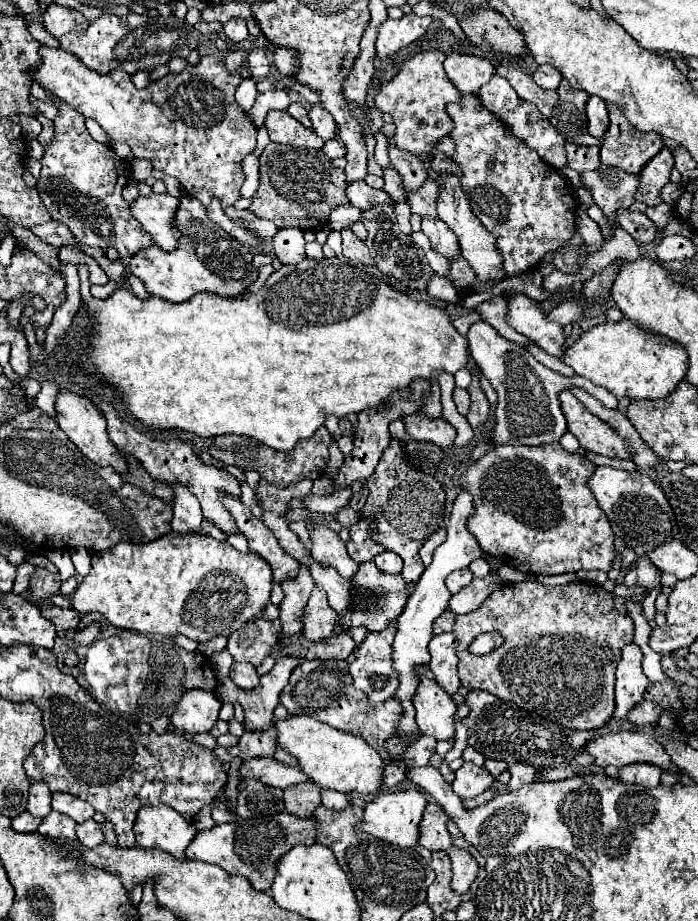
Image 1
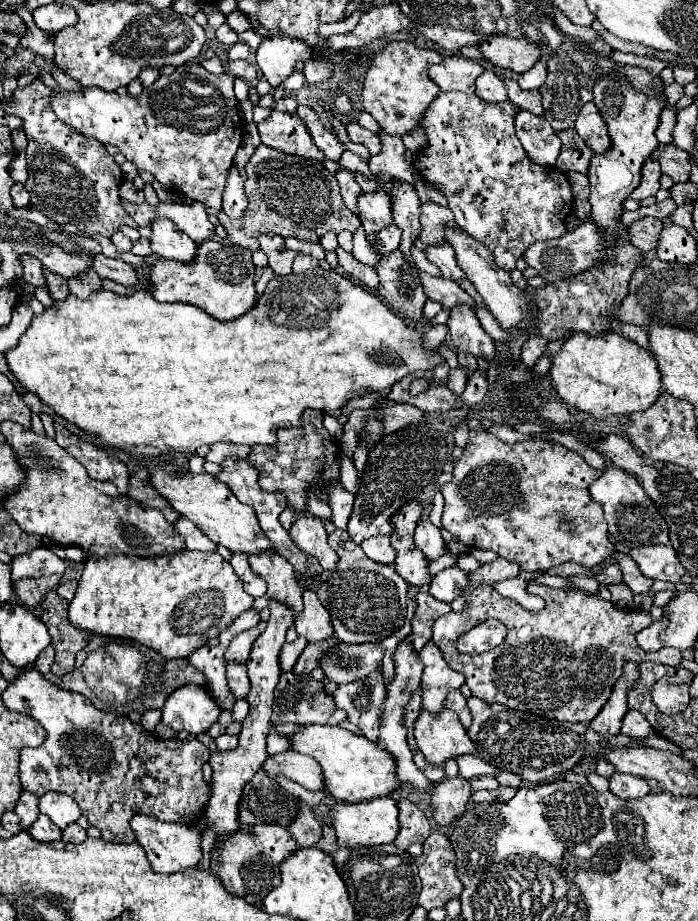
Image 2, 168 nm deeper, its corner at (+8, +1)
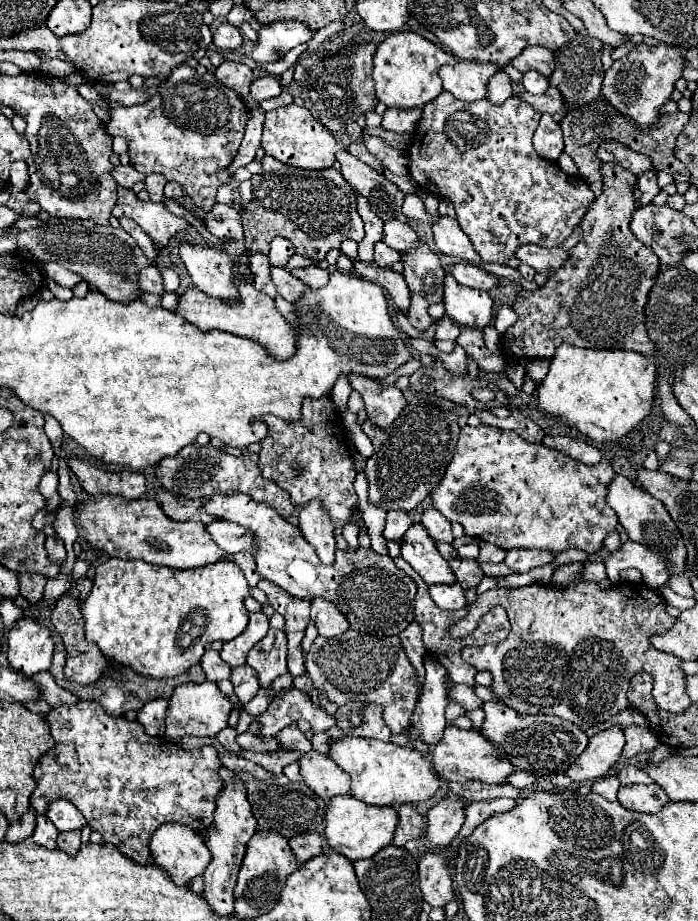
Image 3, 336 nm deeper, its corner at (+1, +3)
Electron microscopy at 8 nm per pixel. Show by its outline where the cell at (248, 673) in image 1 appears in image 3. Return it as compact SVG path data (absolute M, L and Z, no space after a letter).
M243 664L243 666L237 666L231 670L231 684L233 684L233 690L235 690L235 696L241 704L247 704L259 690L259 680L257 680L257 672Z

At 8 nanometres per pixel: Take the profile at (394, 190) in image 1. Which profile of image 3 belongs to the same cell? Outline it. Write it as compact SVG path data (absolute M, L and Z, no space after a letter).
M389 108L383 116L383 128L393 130L393 132L415 132L421 112L423 112L421 108L413 108L413 110Z

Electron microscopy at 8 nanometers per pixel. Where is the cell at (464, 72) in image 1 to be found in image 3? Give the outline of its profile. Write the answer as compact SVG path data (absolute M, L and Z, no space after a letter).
M459 60L455 66L441 66L439 78L443 80L443 88L457 100L475 102L487 96L487 84L497 70L499 68L493 64Z

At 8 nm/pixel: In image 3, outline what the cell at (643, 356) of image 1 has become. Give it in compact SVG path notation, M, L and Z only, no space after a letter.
M561 344L537 390L537 402L545 414L575 428L595 444L605 444L627 436L651 414L653 390L655 362L651 356L629 350L591 350Z

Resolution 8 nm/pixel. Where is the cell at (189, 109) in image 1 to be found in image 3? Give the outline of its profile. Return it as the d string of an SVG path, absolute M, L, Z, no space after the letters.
M181 64L149 102L129 108L111 102L109 114L111 122L105 124L105 130L127 140L135 170L143 174L159 172L167 180L179 182L197 208L203 212L213 208L219 190L217 170L227 168L237 156L249 120L249 110L235 90L217 82L213 74L199 76L193 68Z

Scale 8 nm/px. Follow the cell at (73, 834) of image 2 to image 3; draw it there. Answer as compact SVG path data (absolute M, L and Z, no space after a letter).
M73 830L73 832L61 832L57 838L57 848L63 850L65 854L77 854L81 846L81 832Z

